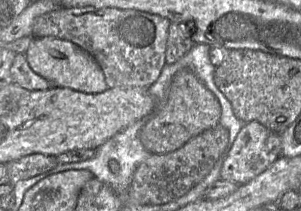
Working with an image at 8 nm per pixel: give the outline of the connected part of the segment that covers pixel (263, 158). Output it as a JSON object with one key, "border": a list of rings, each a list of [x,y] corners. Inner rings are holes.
{"border":[[[259,122],[242,127],[225,158],[220,178],[244,185],[264,172],[281,156],[281,138]]]}

